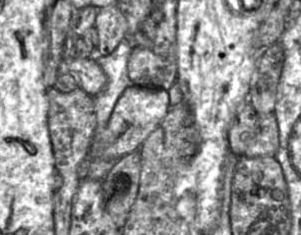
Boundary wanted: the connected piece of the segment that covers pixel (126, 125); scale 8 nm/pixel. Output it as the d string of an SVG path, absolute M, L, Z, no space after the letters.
M136 85L128 86L119 97L106 128L93 137L88 157L115 162L138 150L149 134L164 119L170 107L167 90Z

